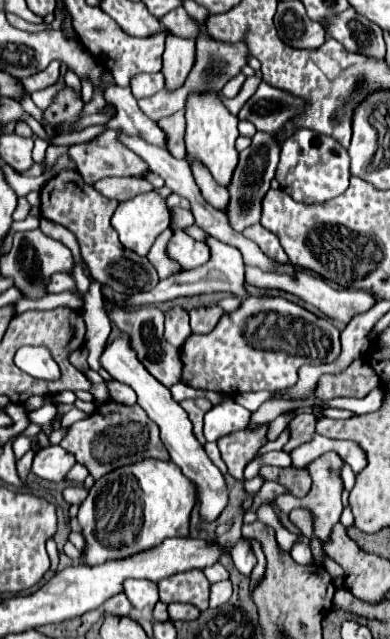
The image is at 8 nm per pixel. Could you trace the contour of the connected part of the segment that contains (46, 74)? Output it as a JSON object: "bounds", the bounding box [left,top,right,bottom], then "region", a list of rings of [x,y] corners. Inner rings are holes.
{"bounds":[23,60,59,94],"region":[[[55,60],[41,74],[35,74],[35,76],[25,78],[23,80],[23,86],[25,86],[25,92],[31,94],[31,92],[37,92],[37,90],[43,90],[43,88],[53,86],[57,80],[59,80],[59,62]]]}

